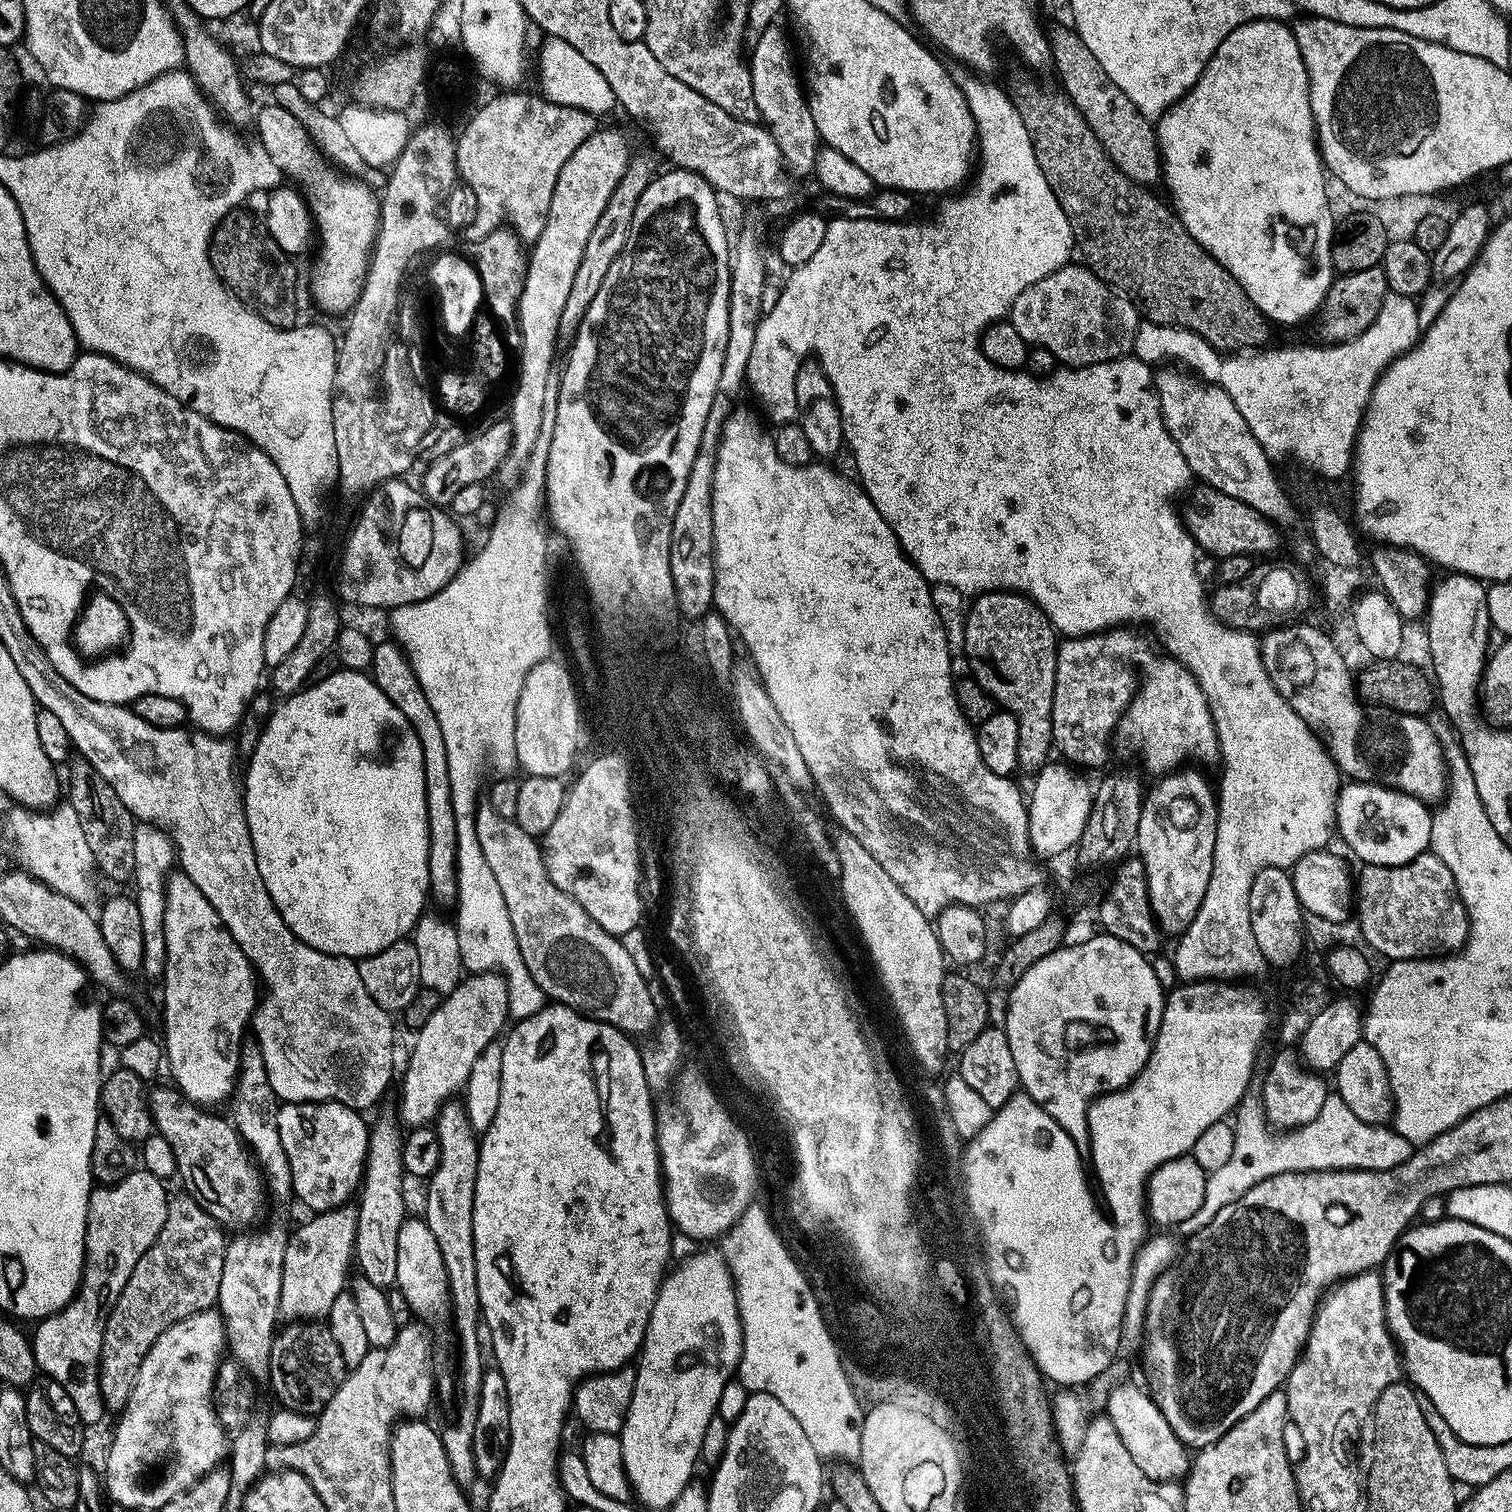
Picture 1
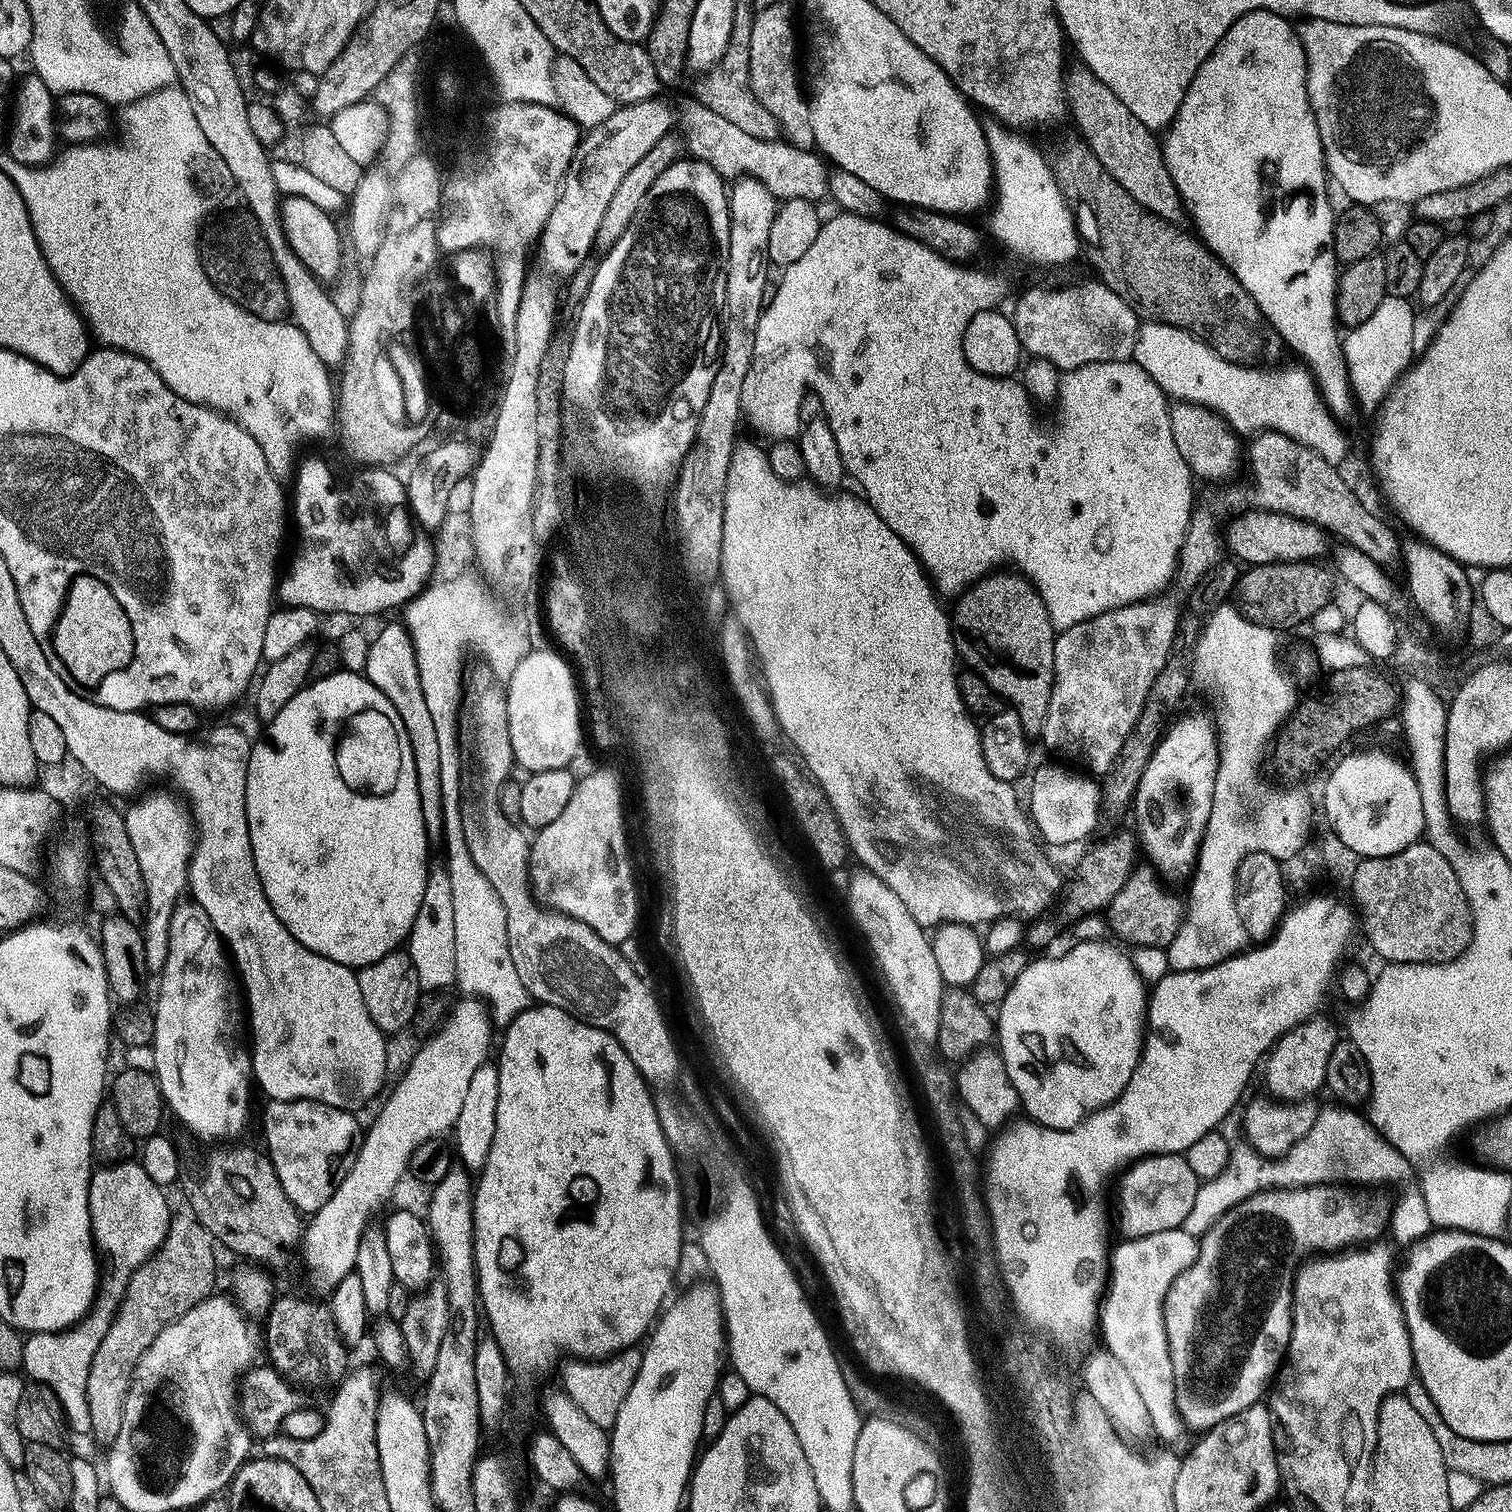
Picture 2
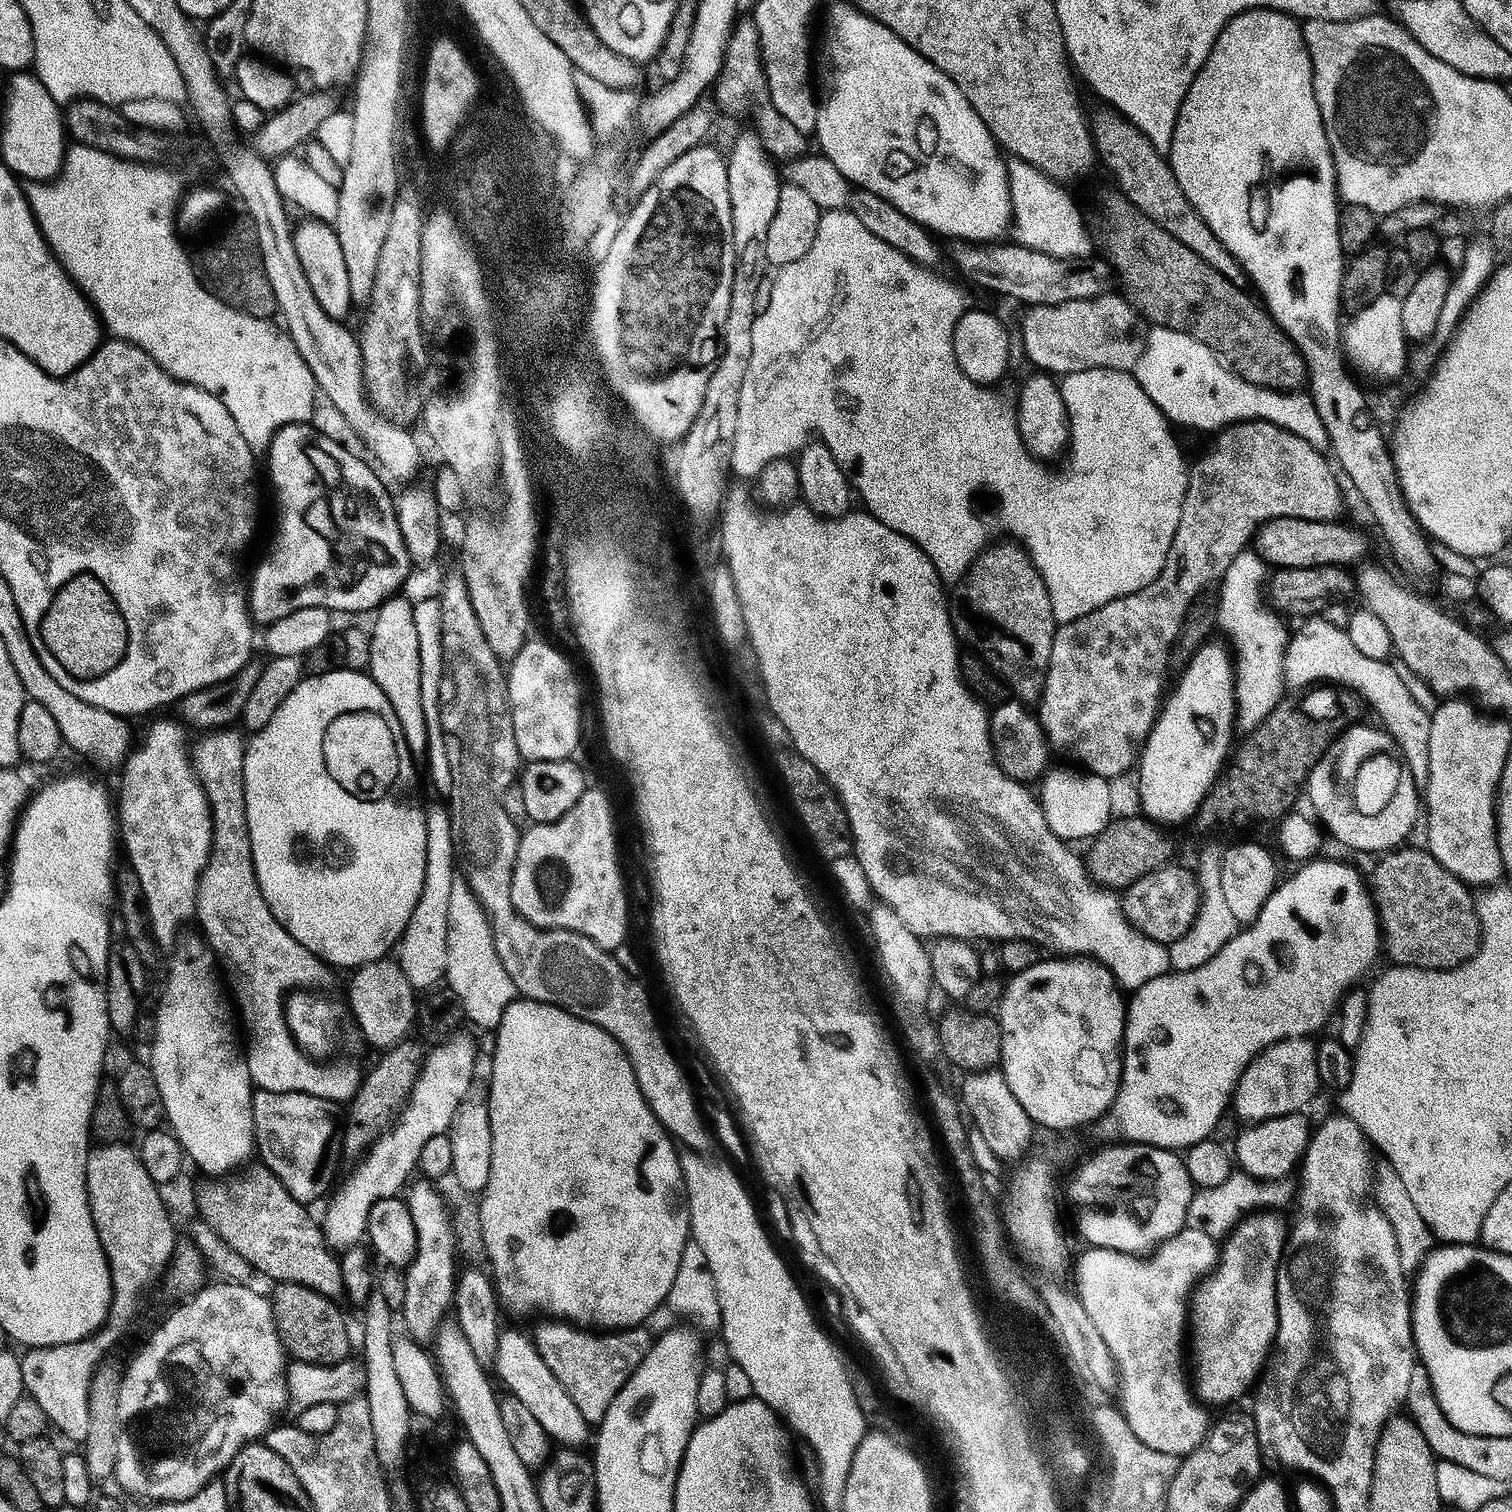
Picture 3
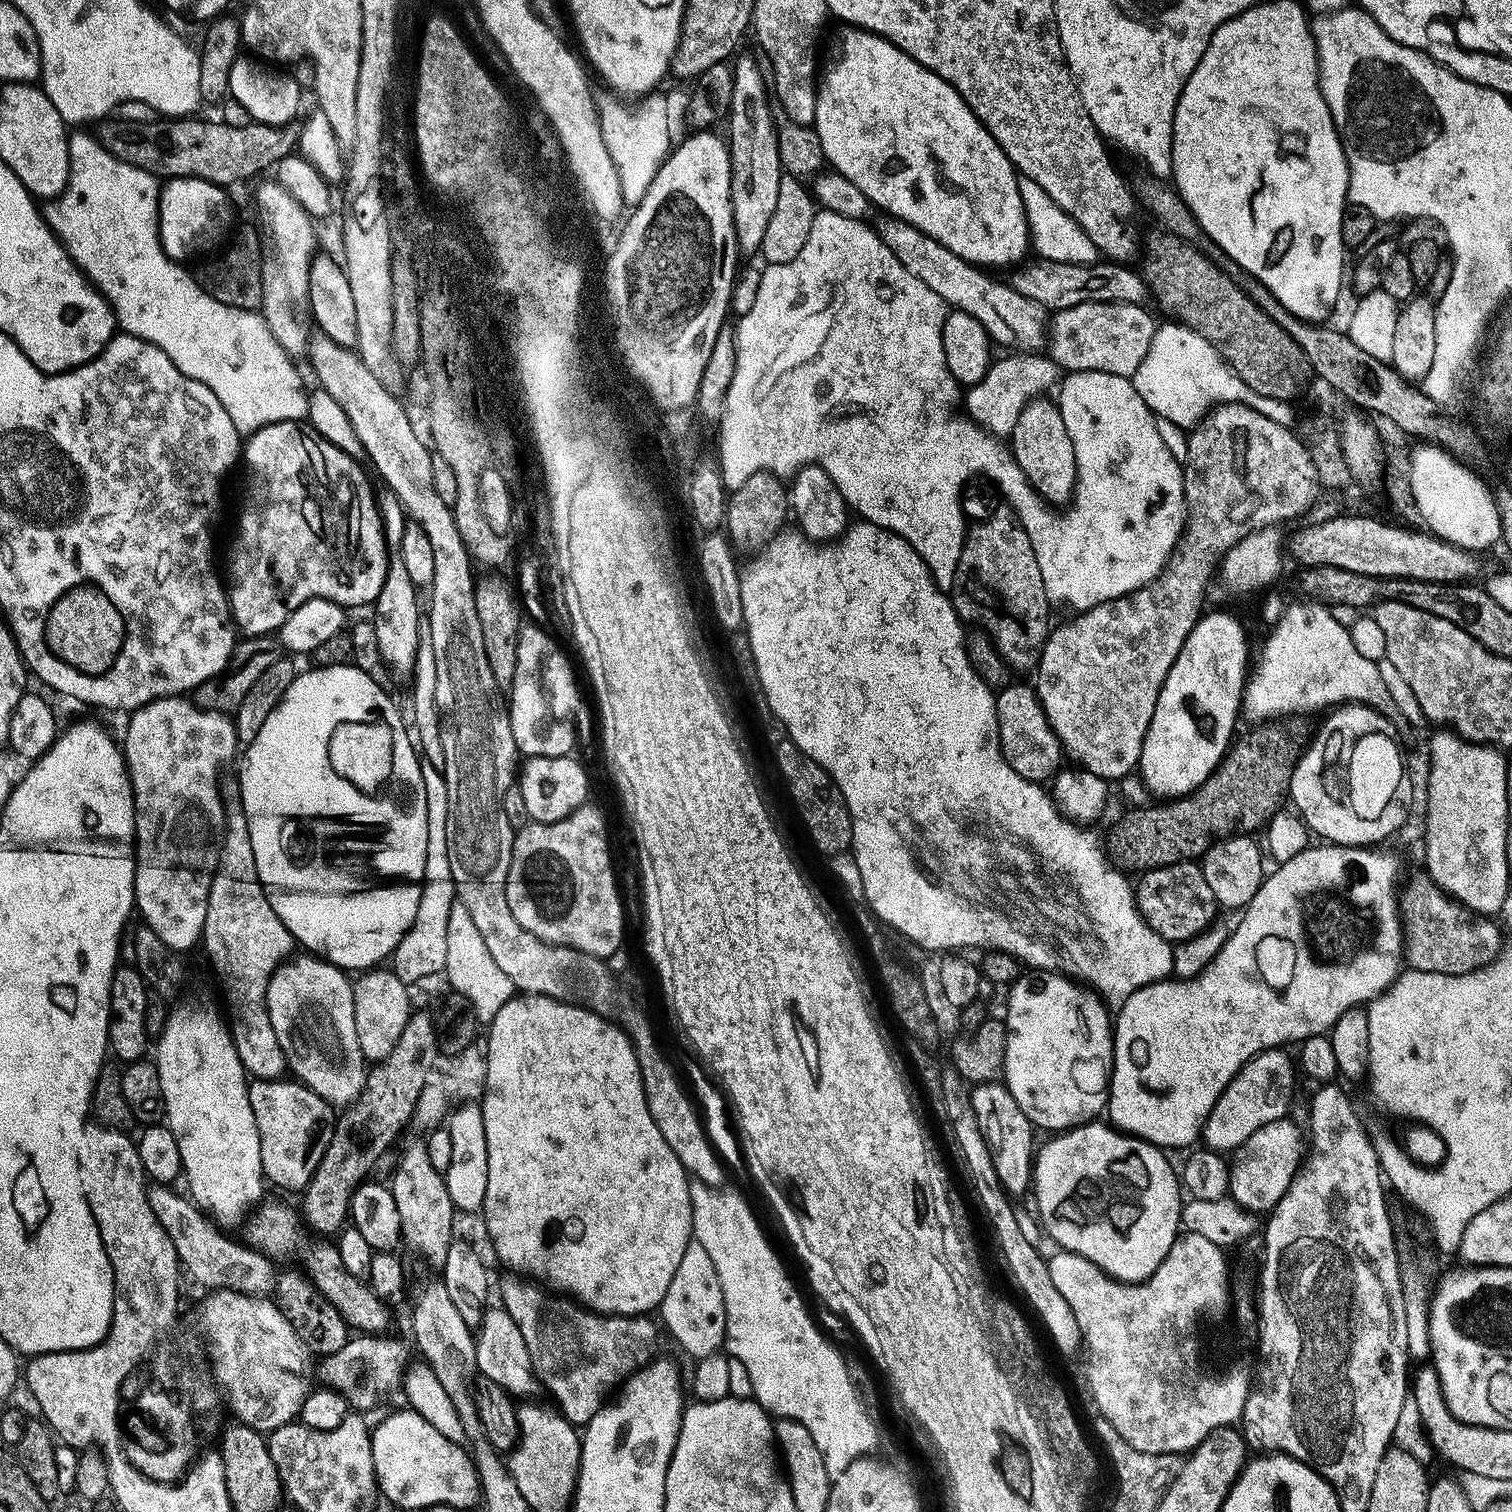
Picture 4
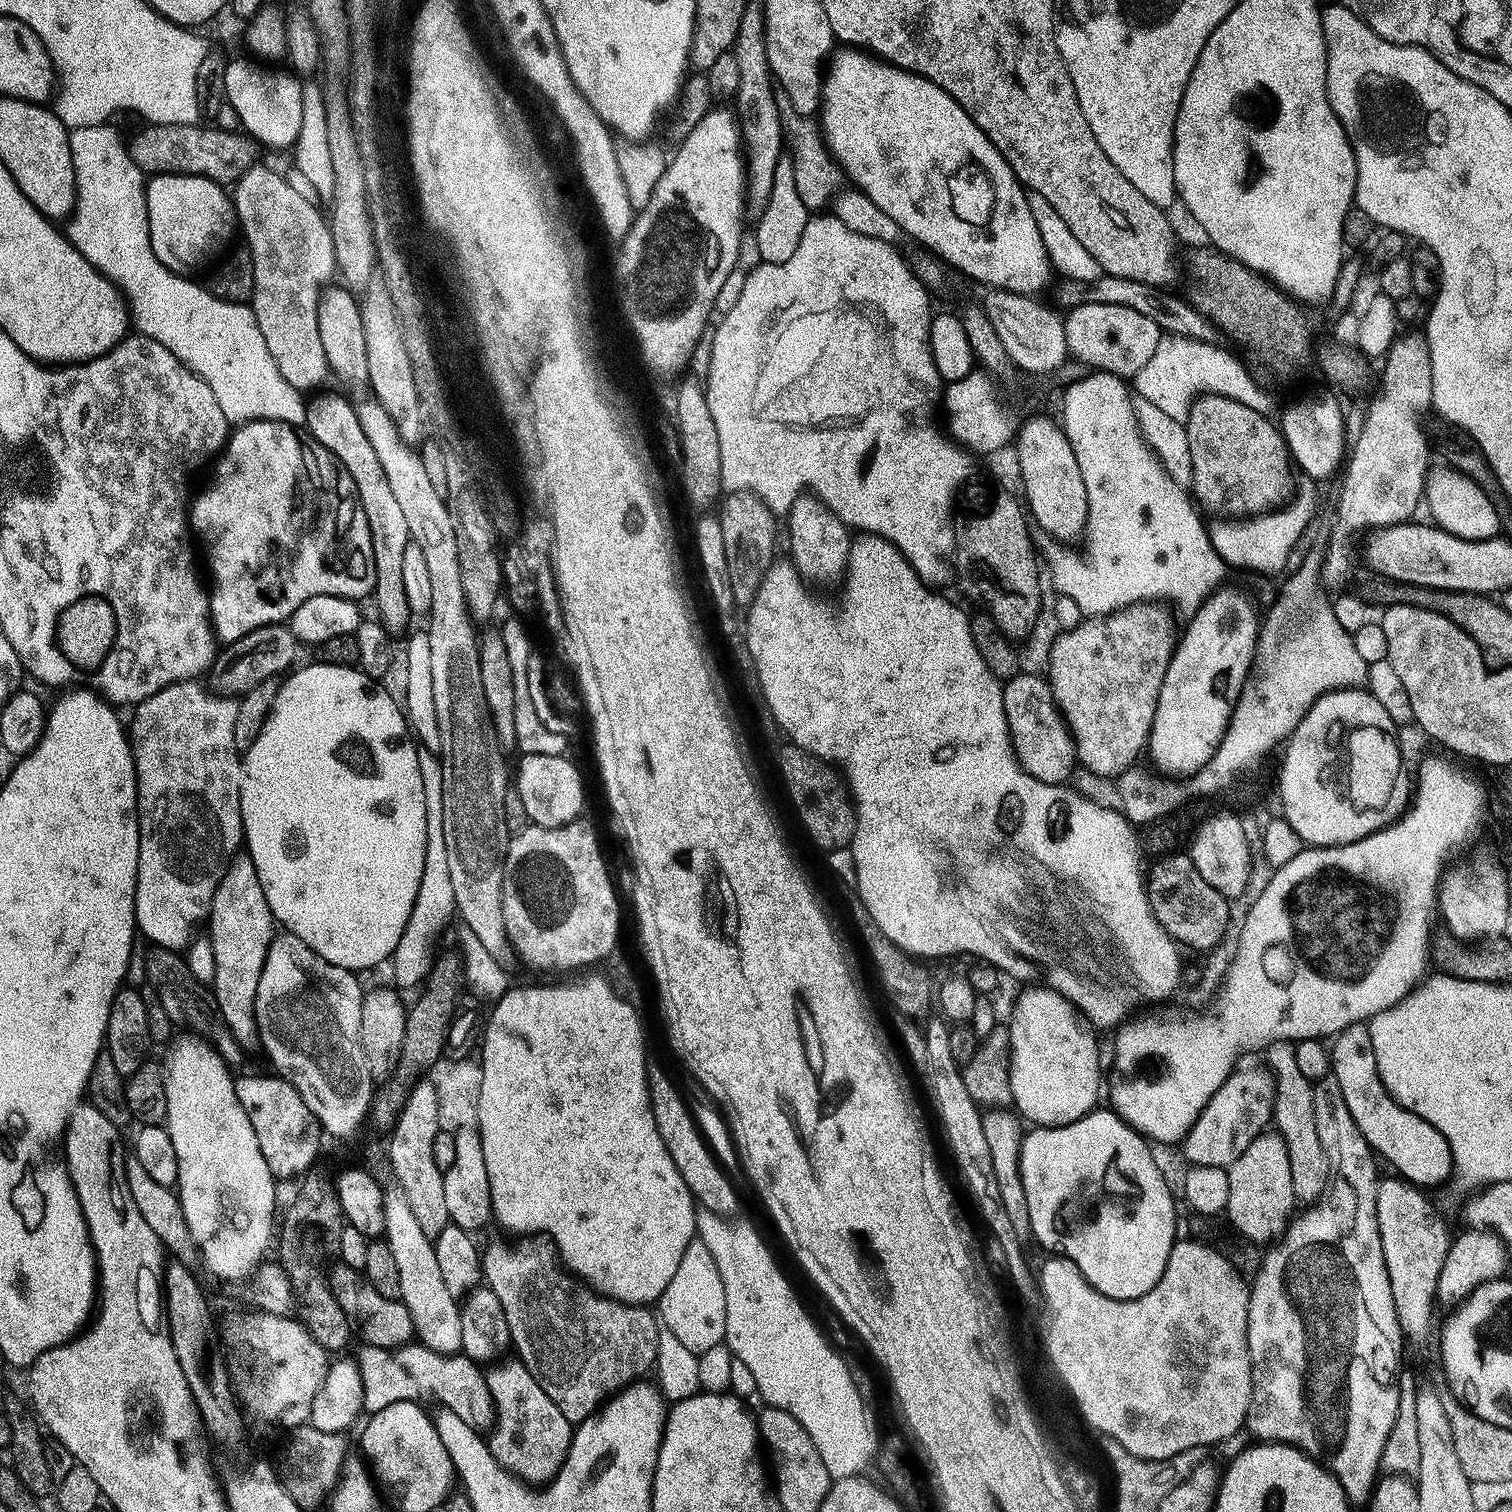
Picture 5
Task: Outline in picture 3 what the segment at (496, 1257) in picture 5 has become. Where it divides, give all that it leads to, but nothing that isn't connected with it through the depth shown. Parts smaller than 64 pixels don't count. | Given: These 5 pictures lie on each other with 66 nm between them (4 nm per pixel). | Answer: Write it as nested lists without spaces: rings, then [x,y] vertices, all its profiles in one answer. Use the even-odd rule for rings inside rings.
[[[548,1318],[540,1324],[534,1333],[534,1343],[542,1361],[550,1368],[554,1377],[558,1378],[571,1401],[581,1410],[582,1414],[592,1426],[599,1425],[601,1418],[606,1414],[610,1402],[622,1390],[622,1386],[638,1370],[642,1358],[650,1350],[654,1336],[647,1332],[647,1327],[621,1328],[619,1330],[589,1330],[583,1326],[577,1326],[571,1322],[565,1322],[555,1318]]]

